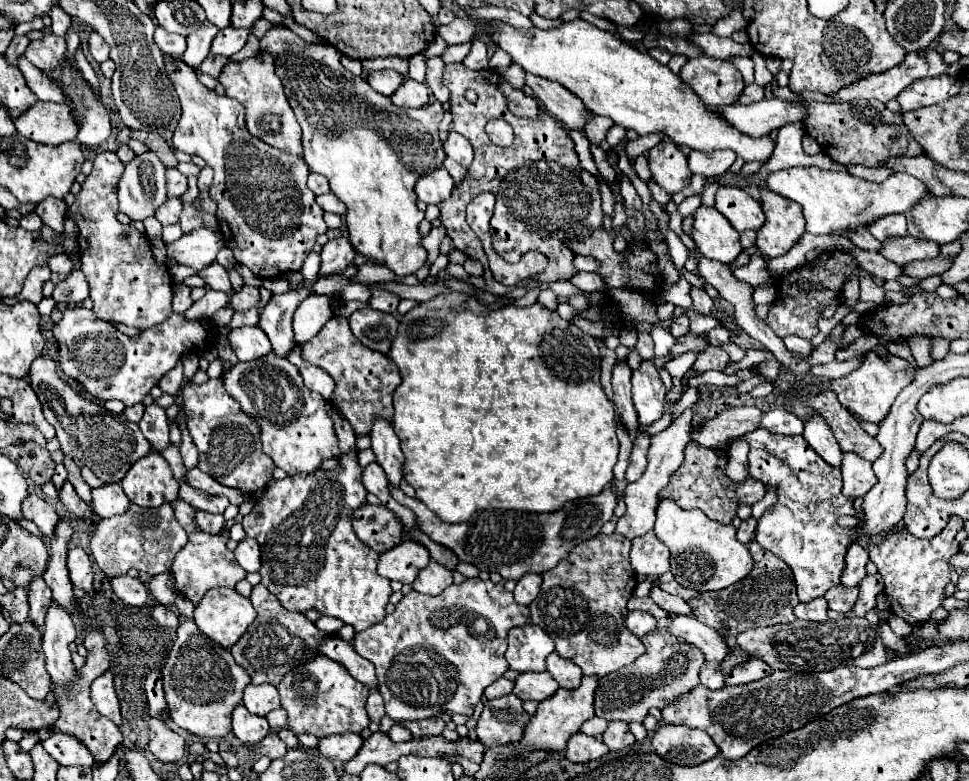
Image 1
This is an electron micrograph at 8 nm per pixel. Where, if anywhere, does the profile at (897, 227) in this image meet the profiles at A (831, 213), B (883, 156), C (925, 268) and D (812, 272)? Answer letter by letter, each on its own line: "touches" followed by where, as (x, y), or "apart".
A: touches (884, 216)
B: apart
C: apart
D: apart

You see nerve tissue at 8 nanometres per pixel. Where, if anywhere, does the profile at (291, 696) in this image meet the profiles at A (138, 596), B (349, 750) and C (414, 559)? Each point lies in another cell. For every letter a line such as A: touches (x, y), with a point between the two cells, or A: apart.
A: apart
B: touches (340, 733)
C: apart

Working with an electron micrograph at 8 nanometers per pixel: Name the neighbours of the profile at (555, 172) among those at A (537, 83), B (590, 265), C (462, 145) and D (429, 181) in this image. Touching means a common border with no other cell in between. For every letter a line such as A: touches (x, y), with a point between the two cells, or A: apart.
A: touches (555, 118)
B: touches (573, 264)
C: touches (469, 141)
D: touches (449, 196)

